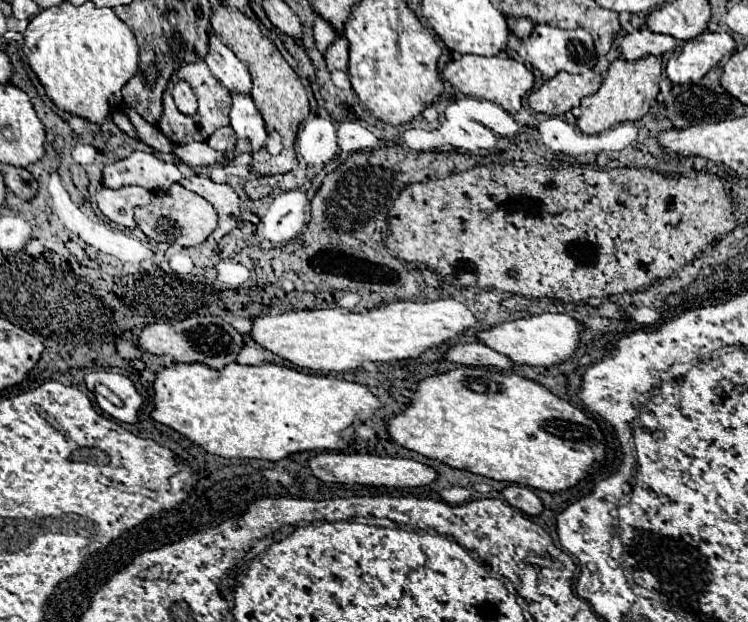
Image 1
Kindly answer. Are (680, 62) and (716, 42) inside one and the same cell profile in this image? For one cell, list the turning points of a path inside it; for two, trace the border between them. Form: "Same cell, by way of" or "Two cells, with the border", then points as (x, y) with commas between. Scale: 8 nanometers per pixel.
Same cell, by way of (698, 52)

